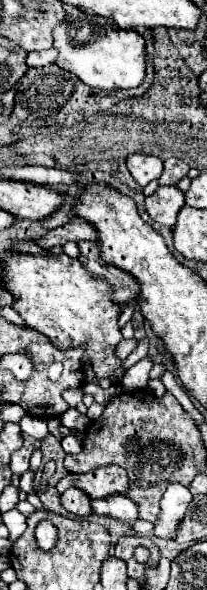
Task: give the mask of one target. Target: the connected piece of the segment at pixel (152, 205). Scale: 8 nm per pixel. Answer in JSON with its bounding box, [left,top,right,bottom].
[145,186,185,228]

